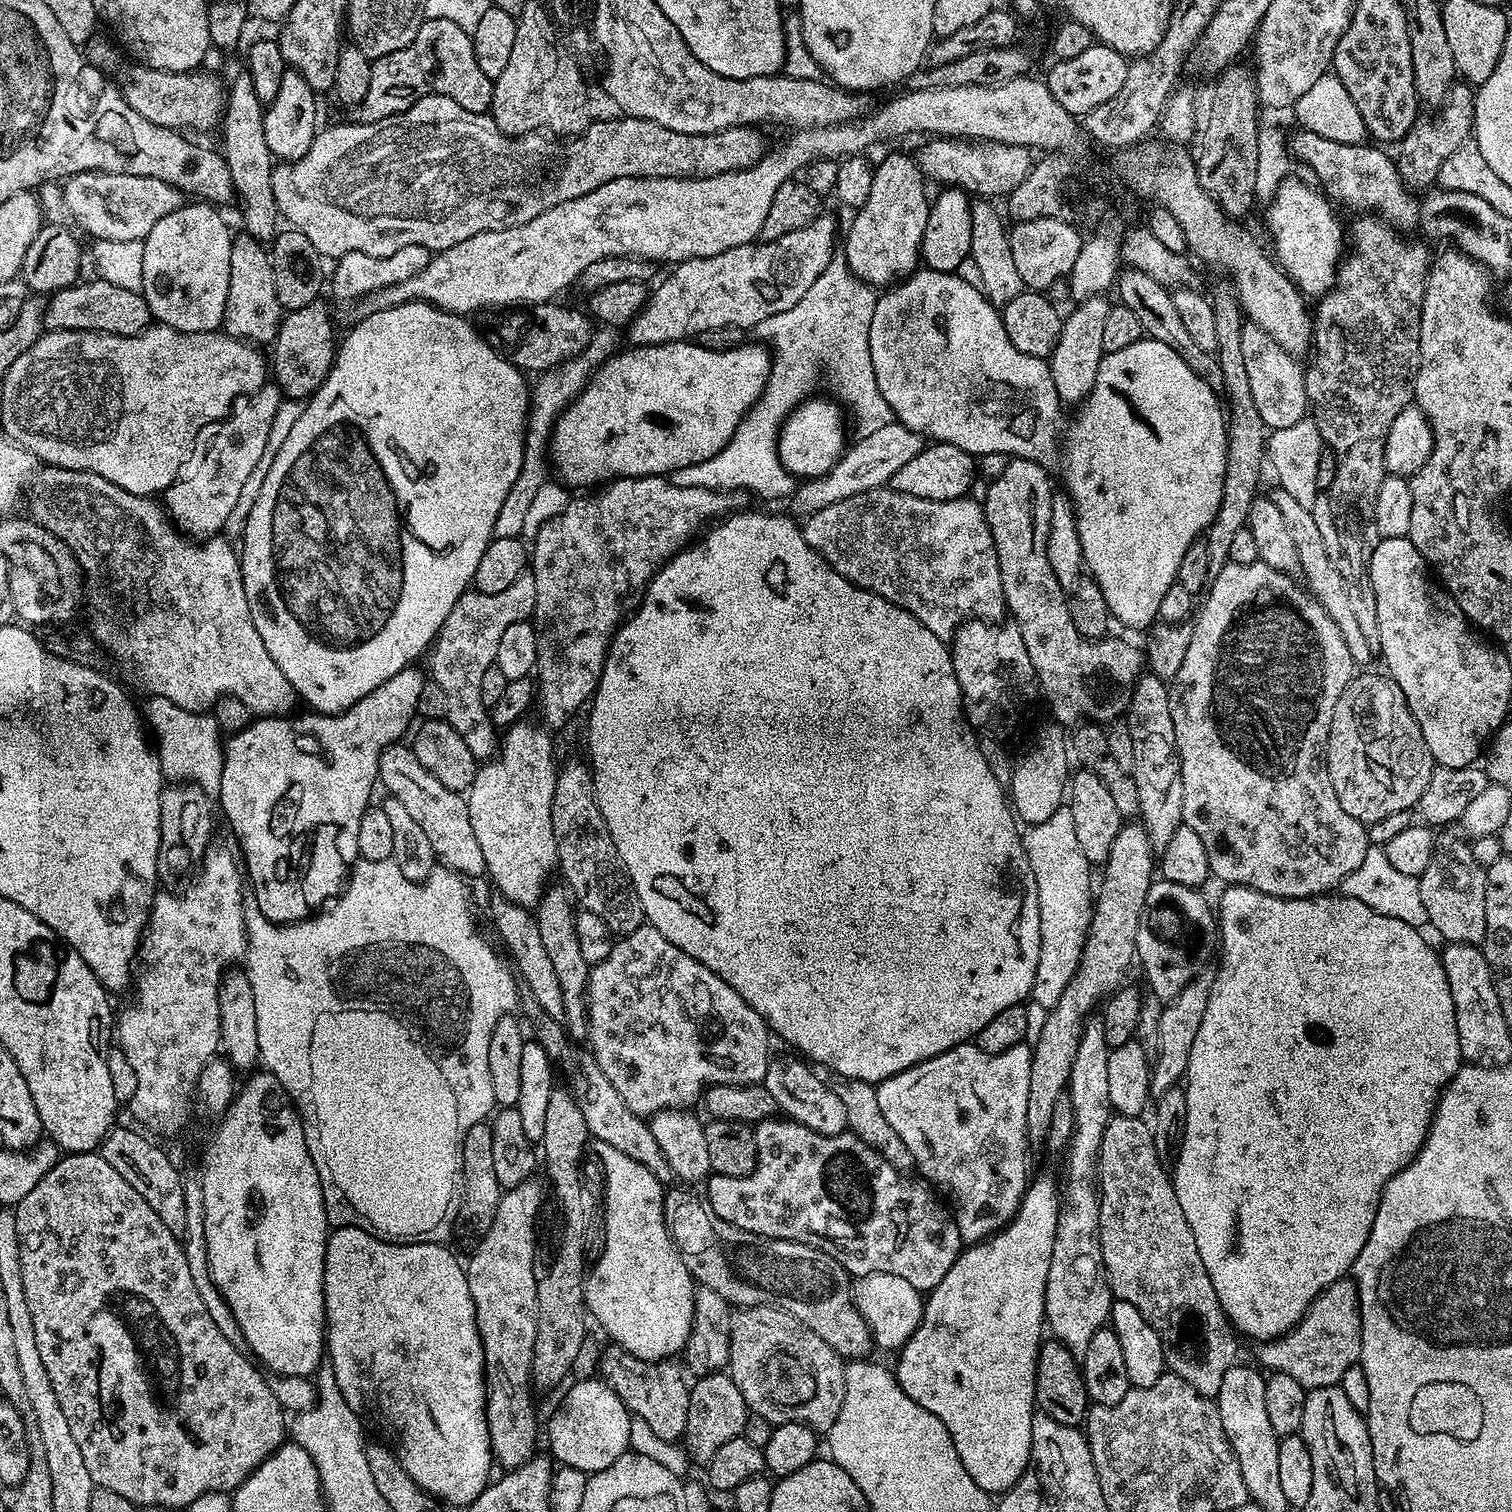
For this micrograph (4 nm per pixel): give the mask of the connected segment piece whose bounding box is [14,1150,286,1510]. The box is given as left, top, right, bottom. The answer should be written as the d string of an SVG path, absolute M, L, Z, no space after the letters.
M96 1150L61 1155L60 1161L42 1177L32 1190L30 1190L30 1194L26 1194L26 1198L22 1198L20 1204L15 1205L14 1211L16 1213L16 1233L18 1234L18 1242L20 1243L22 1286L26 1290L26 1306L30 1306L30 1318L34 1318L34 1338L38 1338L38 1354L42 1354L42 1366L46 1366L46 1374L50 1374L50 1382L54 1386L54 1394L58 1394L58 1406L62 1406L62 1414L66 1414L69 1418L84 1416L84 1420L79 1421L77 1419L72 1423L70 1426L70 1434L74 1434L74 1442L78 1442L78 1450L82 1450L82 1462L86 1462L86 1470L90 1470L90 1478L92 1479L93 1485L114 1490L114 1494L122 1494L122 1498L126 1498L130 1503L137 1506L143 1506L143 1504L157 1504L160 1508L176 1508L176 1510L184 1509L190 1502L194 1502L199 1496L204 1496L207 1492L222 1492L228 1494L239 1488L241 1482L245 1480L245 1478L250 1475L267 1456L272 1455L281 1444L285 1443L286 1412L281 1408L278 1398L275 1397L275 1390L269 1378L267 1380L267 1378L264 1377L234 1345L232 1345L231 1338L216 1325L217 1317L209 1312L207 1306L203 1302L202 1294L199 1293L198 1288L195 1286L193 1275L190 1274L189 1263L186 1260L181 1237L168 1229L166 1222L162 1222L162 1218L158 1218L158 1214L150 1208L150 1202L146 1202L146 1198L138 1192L135 1186L124 1178L110 1162L106 1162L106 1158L102 1158L99 1151Z

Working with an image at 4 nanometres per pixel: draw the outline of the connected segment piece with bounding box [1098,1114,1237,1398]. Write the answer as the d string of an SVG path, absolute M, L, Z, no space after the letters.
M1113 1115L1102 1134L1098 1157L1098 1195L1100 1213L1100 1262L1112 1295L1117 1300L1138 1306L1142 1318L1150 1322L1161 1342L1167 1371L1182 1378L1202 1396L1216 1397L1222 1386L1222 1378L1237 1363L1236 1342L1227 1316L1220 1309L1210 1274L1202 1266L1202 1254L1198 1254L1198 1242L1194 1242L1194 1230L1178 1206L1176 1191L1172 1189L1169 1173L1160 1166L1161 1155L1156 1151L1156 1141L1151 1127L1143 1124L1140 1116Z

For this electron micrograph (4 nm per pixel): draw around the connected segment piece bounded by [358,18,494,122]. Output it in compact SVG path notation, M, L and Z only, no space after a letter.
M428 18L421 23L414 42L402 50L394 50L394 54L372 60L372 77L366 98L358 109L359 119L364 122L381 120L405 112L423 96L445 96L458 102L462 110L484 114L492 106L493 83L478 67L471 35L446 18Z

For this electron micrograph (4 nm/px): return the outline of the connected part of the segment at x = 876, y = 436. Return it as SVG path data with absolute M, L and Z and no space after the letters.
M899 422L884 426L882 430L877 430L869 436L861 436L856 442L857 444L853 448L851 445L823 476L805 479L793 487L786 500L787 515L793 518L807 518L842 498L870 492L874 488L883 488L898 470L902 470L906 462L926 447L919 432L910 430Z

